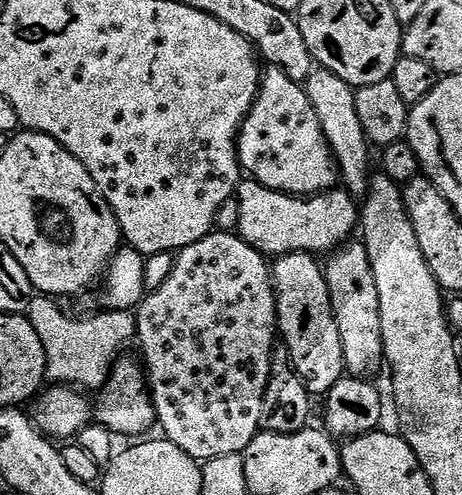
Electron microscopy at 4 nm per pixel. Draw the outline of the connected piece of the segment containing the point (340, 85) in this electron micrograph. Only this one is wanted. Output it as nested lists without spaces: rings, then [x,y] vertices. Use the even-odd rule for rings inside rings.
[[[317,66],[310,73],[308,82],[303,84],[304,91],[310,97],[310,105],[314,105],[314,113],[318,113],[318,121],[322,125],[322,133],[326,137],[332,149],[332,155],[336,158],[338,166],[338,179],[342,184],[343,190],[353,197],[363,197],[368,193],[368,181],[370,170],[368,166],[373,166],[374,155],[371,155],[370,144],[366,133],[362,129],[362,121],[358,121],[358,105],[356,104],[356,88],[350,86],[342,77],[330,73],[322,66]]]

